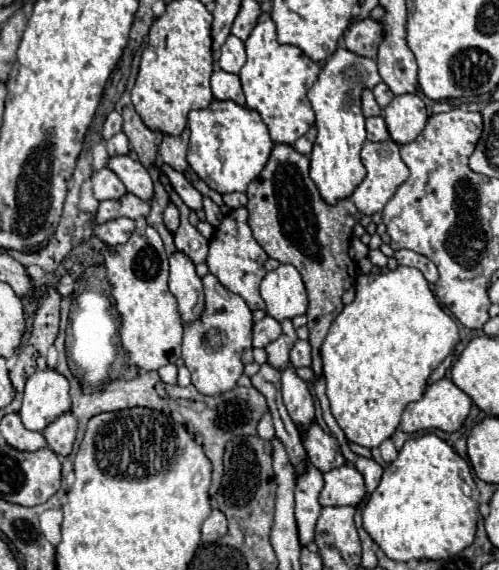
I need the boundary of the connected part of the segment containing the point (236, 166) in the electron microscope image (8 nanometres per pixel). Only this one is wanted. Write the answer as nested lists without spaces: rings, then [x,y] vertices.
[[[212,100],[208,108],[188,114],[190,146],[188,164],[212,190],[220,194],[246,192],[246,186],[262,172],[272,152],[272,138],[256,110],[240,106],[232,100]]]

